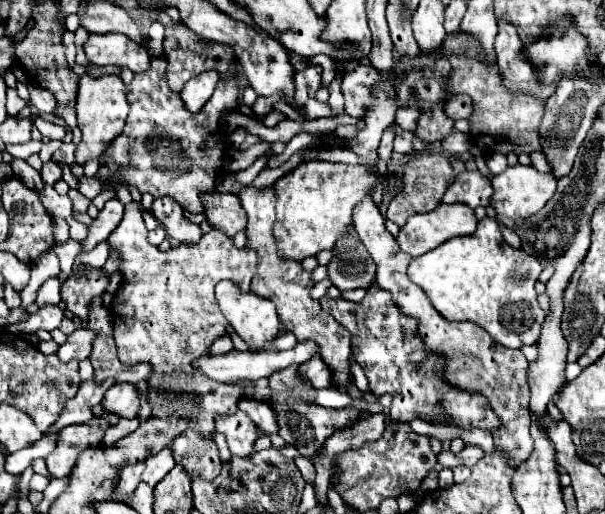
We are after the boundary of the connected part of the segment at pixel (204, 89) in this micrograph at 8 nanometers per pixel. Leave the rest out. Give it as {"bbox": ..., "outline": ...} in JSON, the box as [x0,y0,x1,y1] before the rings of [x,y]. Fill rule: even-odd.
{"bbox":[180,70,218,112],"outline":[[[210,70],[210,72],[202,72],[198,76],[194,76],[182,90],[180,98],[184,100],[186,108],[190,112],[200,112],[202,106],[210,100],[214,88],[216,88],[216,82],[218,82],[218,72]]]}

